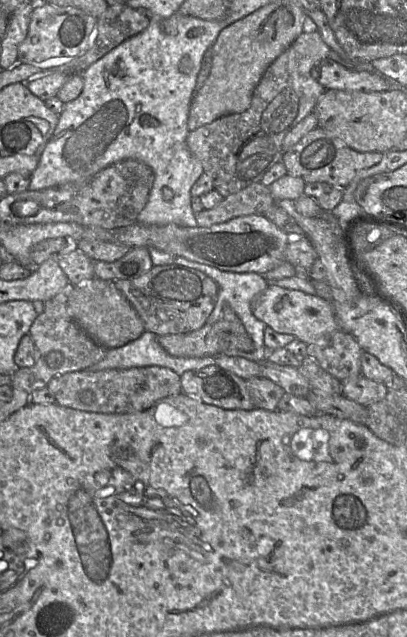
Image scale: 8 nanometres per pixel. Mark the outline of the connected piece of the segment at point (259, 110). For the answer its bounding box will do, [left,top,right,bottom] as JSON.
[186,30,330,198]

